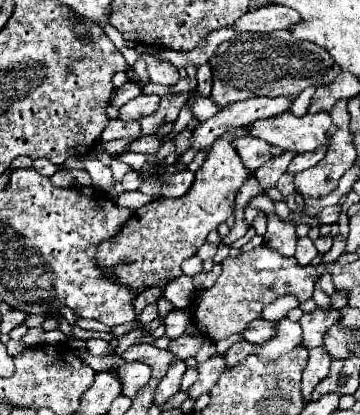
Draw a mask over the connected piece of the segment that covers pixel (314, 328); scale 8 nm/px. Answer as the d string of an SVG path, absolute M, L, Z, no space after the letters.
M314 309L312 313L304 313L300 319L302 345L306 349L320 347L324 343L324 331L328 331L328 327L332 327L338 317L340 317L338 309L330 309L330 311Z

